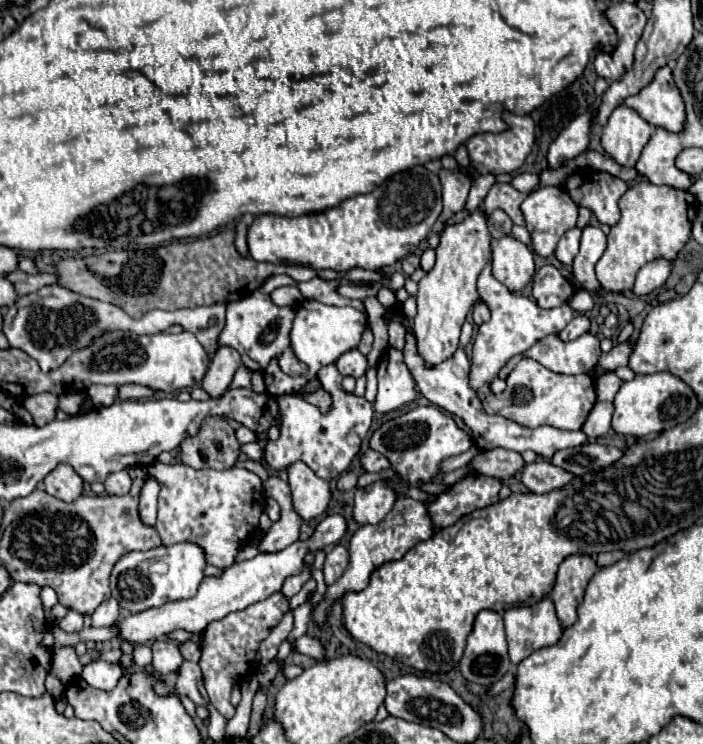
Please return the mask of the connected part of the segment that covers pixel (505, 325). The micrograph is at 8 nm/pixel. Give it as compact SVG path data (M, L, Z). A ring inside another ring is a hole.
M490 263L488 267L480 273L478 277L478 293L484 303L490 307L490 321L482 323L478 327L476 339L474 339L474 349L472 349L472 361L470 361L470 373L468 373L468 383L474 391L478 391L482 385L492 383L498 377L498 371L514 357L530 349L536 341L544 339L546 335L558 333L566 327L566 323L572 319L572 309L564 303L554 309L540 309L532 299L520 295L520 293L510 293L500 281L492 277Z

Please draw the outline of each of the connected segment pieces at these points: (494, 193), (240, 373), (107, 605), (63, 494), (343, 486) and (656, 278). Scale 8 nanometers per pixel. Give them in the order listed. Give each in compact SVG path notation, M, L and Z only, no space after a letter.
M494 183L483 203L483 211L490 215L495 209L502 209L516 225L524 225L520 203L526 199L524 193L516 191L510 183Z
M240 365L238 371L234 373L234 379L232 379L230 387L232 389L236 389L236 387L250 387L250 377L252 377L252 371L248 371L248 367Z
M114 599L104 601L92 613L92 627L106 627L106 625L114 625Z
M62 463L44 477L44 489L52 497L70 503L82 495L82 477L70 465Z
M348 471L348 473L344 473L344 475L336 481L336 489L338 489L338 491L354 489L354 487L356 487L356 481L358 481L358 475L352 473L352 471Z
M658 257L658 259L646 263L638 271L634 293L636 295L646 295L646 293L652 293L654 289L660 289L666 283L666 279L672 271L672 265L674 265L674 261L664 259L664 257Z

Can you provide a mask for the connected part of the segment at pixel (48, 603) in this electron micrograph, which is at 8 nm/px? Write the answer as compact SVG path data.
M42 587L40 589L40 599L42 599L42 605L44 609L52 609L56 605L56 591L52 587Z

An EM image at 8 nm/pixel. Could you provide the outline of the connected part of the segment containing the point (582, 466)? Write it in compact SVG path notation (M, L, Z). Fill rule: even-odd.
M586 443L584 447L556 451L556 455L552 457L552 463L574 473L574 475L584 475L584 473L598 471L598 469L612 465L622 455L624 455L624 451L618 447L608 447L608 445L600 445L600 443Z

